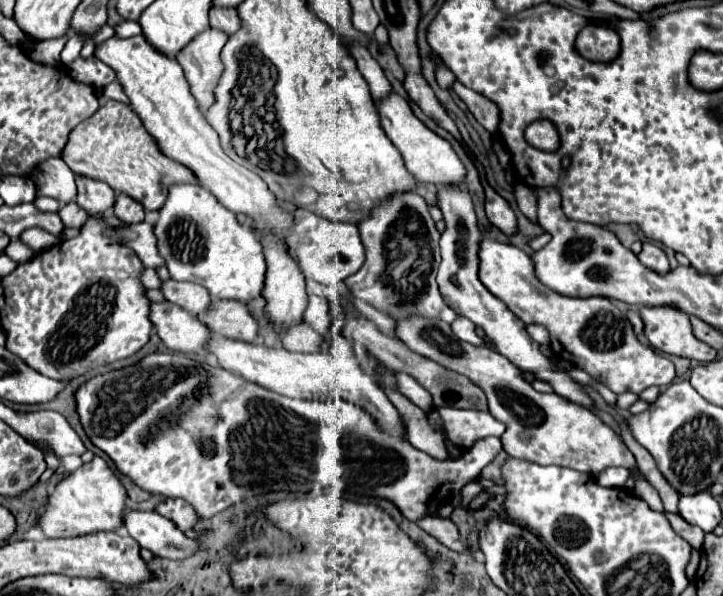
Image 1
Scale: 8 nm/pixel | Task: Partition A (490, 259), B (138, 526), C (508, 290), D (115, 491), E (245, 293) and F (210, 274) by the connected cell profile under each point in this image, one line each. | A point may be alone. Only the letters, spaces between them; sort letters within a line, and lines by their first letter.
A C
B
D
E F

